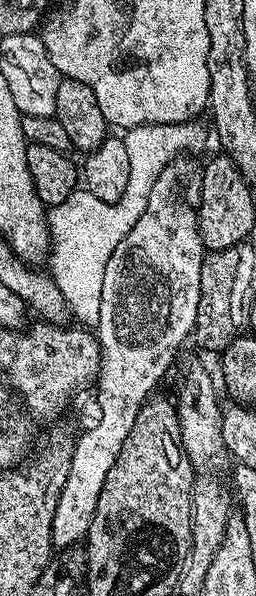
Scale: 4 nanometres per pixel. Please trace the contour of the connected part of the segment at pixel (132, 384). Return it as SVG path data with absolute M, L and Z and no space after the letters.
M186 154L176 157L160 174L160 178L154 180L144 214L140 214L105 267L100 322L96 329L102 351L102 365L96 381L102 413L82 437L79 435L75 439L72 466L68 466L68 482L64 482L60 502L56 502L56 514L52 514L50 543L55 549L73 548L85 541L92 526L92 514L96 514L96 502L100 502L100 490L104 490L104 478L108 478L108 470L112 470L112 462L116 462L116 454L120 454L120 446L124 446L124 438L128 438L128 430L132 430L136 414L140 414L142 405L151 399L155 391L153 388L165 378L178 347L193 333L200 297L200 266L204 255L198 225L203 165L190 159L194 158Z

